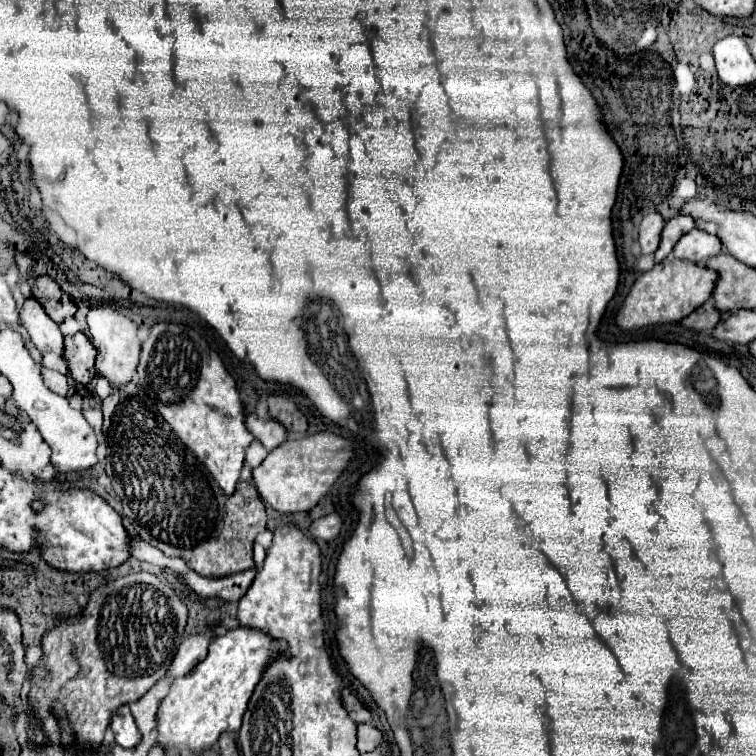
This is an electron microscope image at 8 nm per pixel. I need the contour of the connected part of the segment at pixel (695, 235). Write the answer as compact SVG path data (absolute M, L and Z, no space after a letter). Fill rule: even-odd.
M694 228L676 242L672 254L676 258L690 258L692 262L706 262L708 258L716 256L720 248L722 248L720 238L716 238L714 234L708 234L706 230Z

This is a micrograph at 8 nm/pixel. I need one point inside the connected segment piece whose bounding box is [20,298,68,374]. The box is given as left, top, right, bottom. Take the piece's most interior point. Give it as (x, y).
(43, 331)

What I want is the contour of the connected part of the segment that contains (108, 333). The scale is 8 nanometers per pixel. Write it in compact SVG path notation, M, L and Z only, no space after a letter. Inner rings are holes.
M100 306L100 308L92 308L86 316L88 326L90 326L90 336L92 336L92 344L98 350L96 356L96 372L106 378L110 382L112 388L122 388L126 386L132 376L136 374L136 366L138 366L138 356L140 356L140 342L136 338L136 324L132 320L128 320L126 316L118 314L116 310L108 308L108 306Z

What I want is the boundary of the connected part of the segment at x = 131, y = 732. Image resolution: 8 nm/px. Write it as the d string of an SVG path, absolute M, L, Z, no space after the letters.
M120 706L110 720L110 730L114 732L116 744L122 748L132 748L140 742L140 732L136 728L136 722L132 718L132 712L128 706Z

